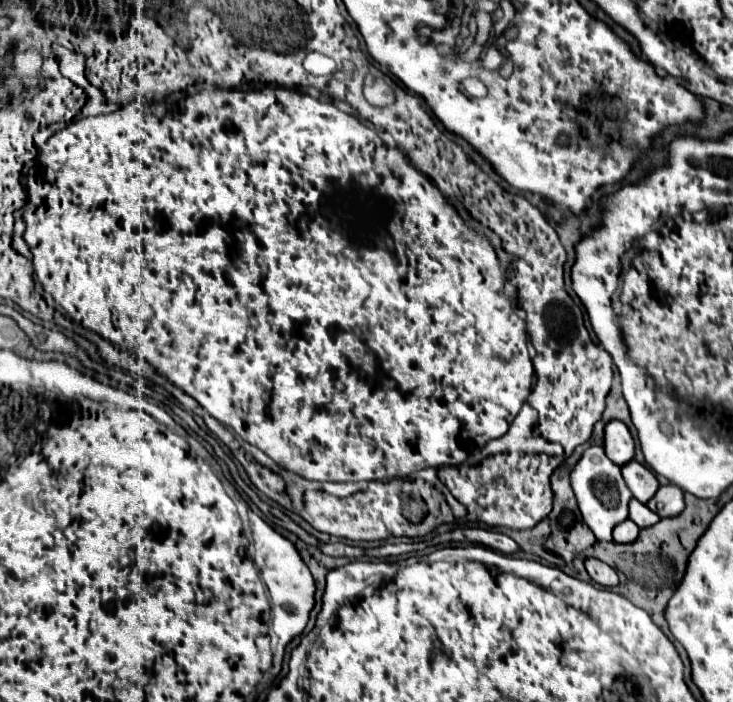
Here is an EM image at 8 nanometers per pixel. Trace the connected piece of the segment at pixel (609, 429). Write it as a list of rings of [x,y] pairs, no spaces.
[[[611,420],[605,426],[605,454],[617,466],[623,466],[635,456],[635,440],[621,420]]]

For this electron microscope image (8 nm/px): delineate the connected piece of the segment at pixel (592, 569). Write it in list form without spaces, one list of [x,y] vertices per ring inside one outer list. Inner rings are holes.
[[[587,558],[585,560],[585,570],[601,586],[615,586],[617,580],[619,580],[617,572],[609,564],[605,564],[605,562],[597,560],[597,558]]]

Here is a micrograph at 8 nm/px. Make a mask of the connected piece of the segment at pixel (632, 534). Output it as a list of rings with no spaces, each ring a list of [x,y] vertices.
[[[623,520],[621,524],[617,524],[613,528],[613,540],[615,542],[627,544],[627,542],[633,542],[637,536],[639,536],[639,528],[631,520]]]

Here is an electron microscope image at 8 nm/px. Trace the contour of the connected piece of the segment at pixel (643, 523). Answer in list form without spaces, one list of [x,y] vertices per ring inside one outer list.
[[[631,500],[631,504],[629,504],[629,518],[639,526],[639,528],[649,528],[649,526],[653,526],[653,524],[657,524],[661,518],[655,514],[655,512],[651,512],[645,504],[641,504],[639,500]]]

